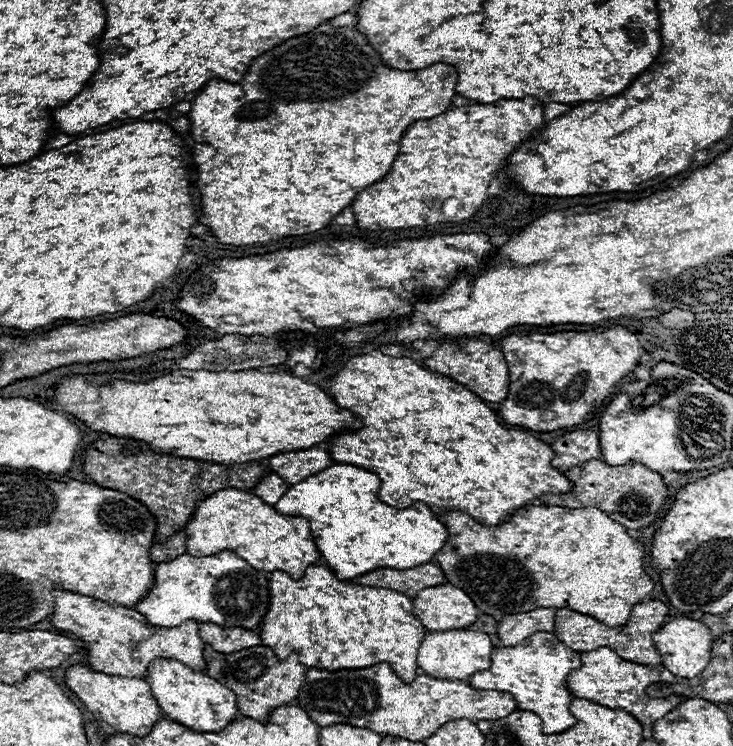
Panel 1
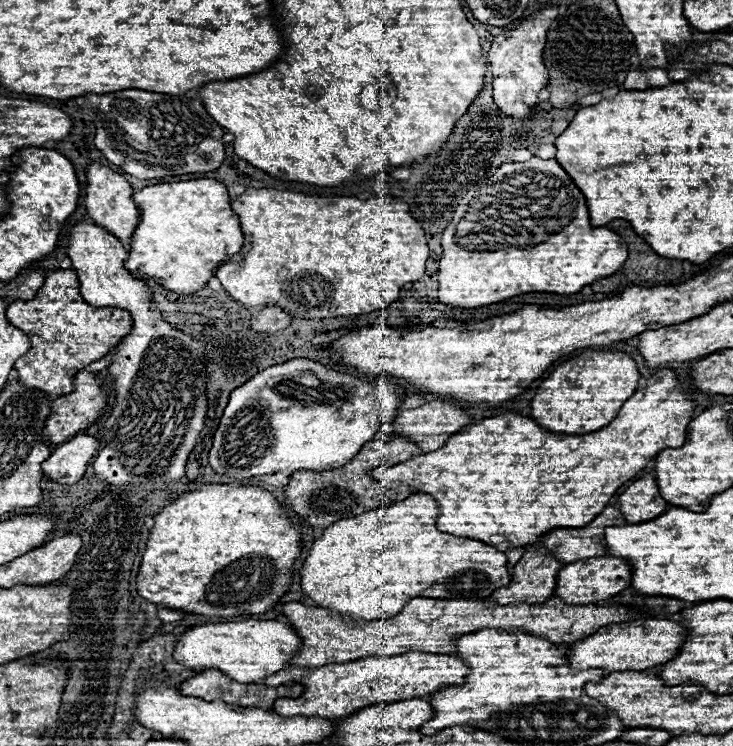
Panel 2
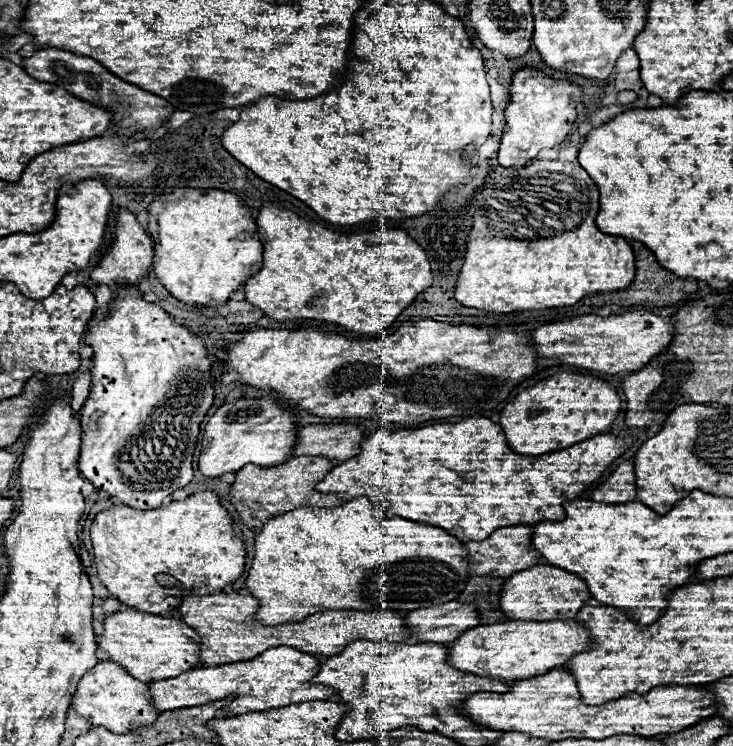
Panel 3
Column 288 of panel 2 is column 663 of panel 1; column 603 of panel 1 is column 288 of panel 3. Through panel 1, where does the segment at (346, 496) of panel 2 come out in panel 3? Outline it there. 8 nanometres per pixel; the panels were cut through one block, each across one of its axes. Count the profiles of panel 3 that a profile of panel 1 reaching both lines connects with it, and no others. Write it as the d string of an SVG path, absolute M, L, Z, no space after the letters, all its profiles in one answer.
M298 456L290 458L286 464L270 468L248 464L236 472L236 482L230 488L230 502L234 504L242 522L250 528L260 528L274 514L290 512L298 506L338 506L342 500L336 494L318 496L318 492L314 490L316 482L320 482L330 468L332 464L318 456Z

